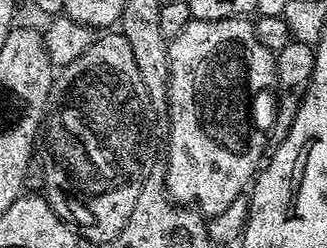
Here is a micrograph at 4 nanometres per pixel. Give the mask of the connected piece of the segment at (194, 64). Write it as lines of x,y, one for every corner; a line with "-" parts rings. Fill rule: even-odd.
248,16
218,21
194,21
169,42
169,150
165,153
165,187
178,205
192,207
206,218
219,215
252,186
267,153
267,137
253,126
249,104
260,89
274,84
277,62
274,53
255,35

